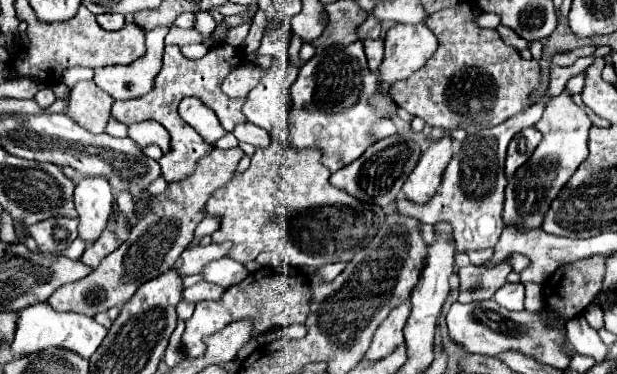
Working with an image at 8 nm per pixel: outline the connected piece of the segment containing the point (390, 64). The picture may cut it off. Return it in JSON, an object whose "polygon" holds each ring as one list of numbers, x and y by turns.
{"polygon":[[393,25,385,35,385,59,379,67,385,85,409,77,423,67,437,49,435,33,425,25]]}

